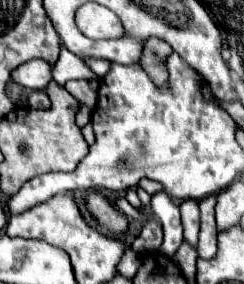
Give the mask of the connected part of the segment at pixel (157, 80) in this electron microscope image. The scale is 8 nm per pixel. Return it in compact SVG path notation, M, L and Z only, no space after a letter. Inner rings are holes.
M149 38L145 42L145 52L143 52L139 64L157 88L163 88L167 84L169 74L167 74L167 68L165 68L165 62L167 62L167 56L171 56L171 52L173 50L167 44L163 44L163 40Z

